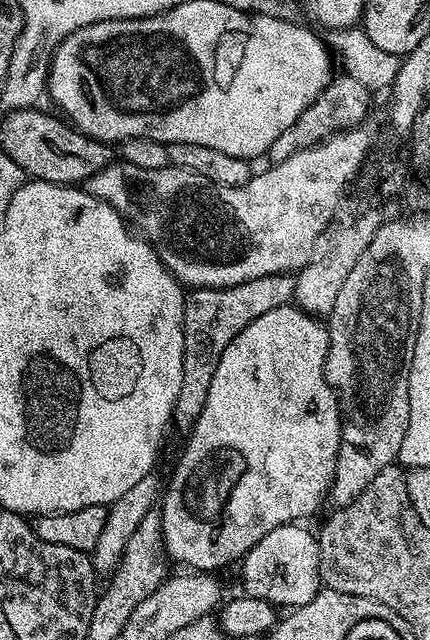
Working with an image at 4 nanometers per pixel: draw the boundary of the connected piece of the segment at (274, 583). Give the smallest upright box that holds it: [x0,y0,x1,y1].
[240,523,323,607]

